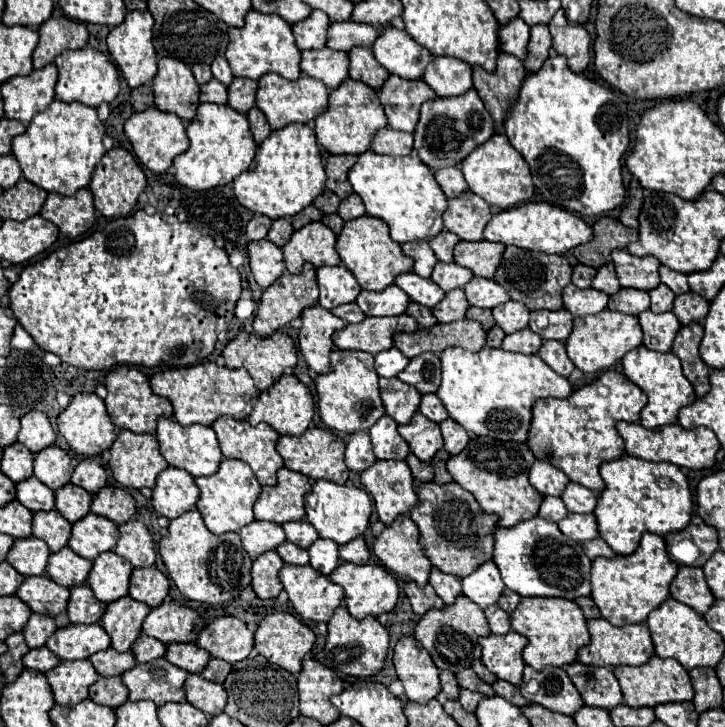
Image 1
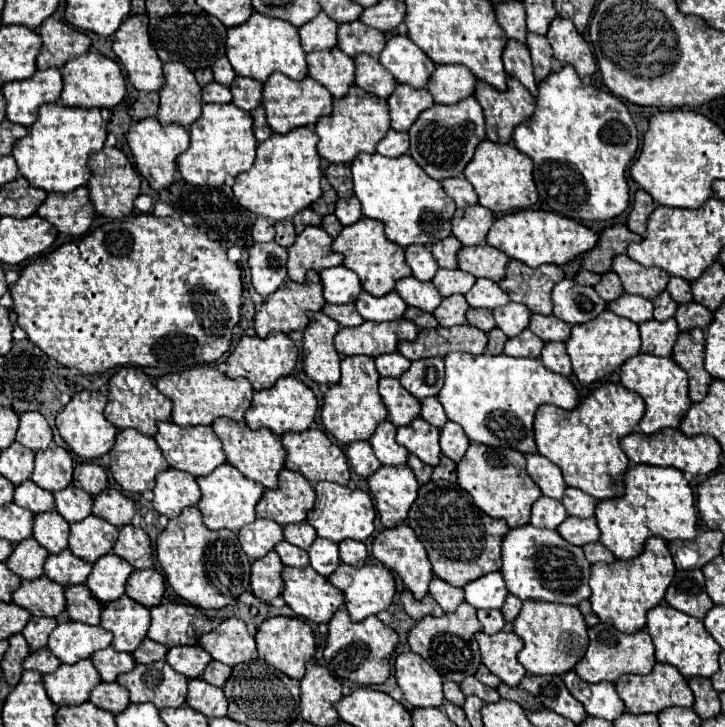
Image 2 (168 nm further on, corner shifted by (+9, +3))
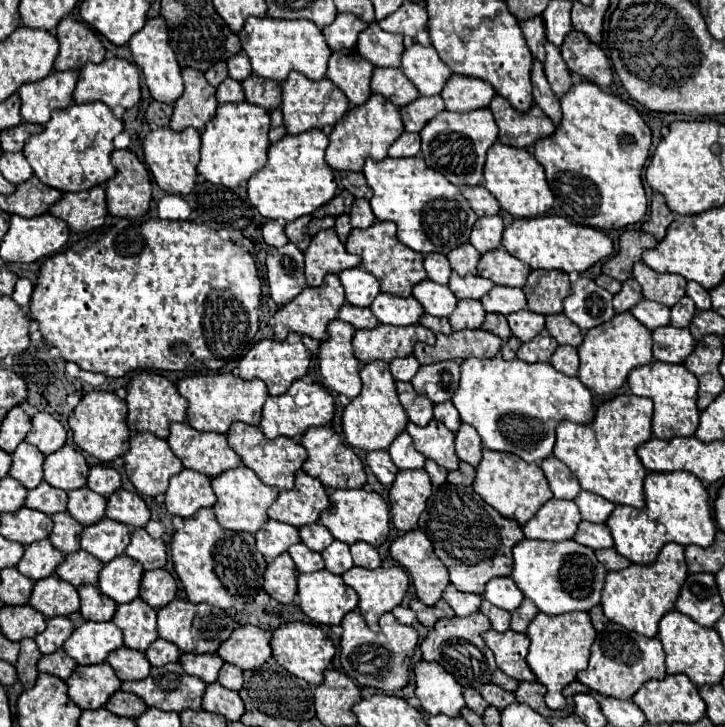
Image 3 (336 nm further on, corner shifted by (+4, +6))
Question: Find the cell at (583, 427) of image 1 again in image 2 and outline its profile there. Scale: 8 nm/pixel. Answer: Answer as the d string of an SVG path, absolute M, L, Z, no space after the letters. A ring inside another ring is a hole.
M604 383L598 389L594 389L588 397L584 397L574 409L566 411L566 409L558 409L552 405L540 405L536 411L536 419L534 419L534 439L536 439L536 447L538 453L544 455L546 459L550 459L554 465L560 467L564 481L570 487L582 489L584 493L596 497L596 499L610 499L614 495L622 493L620 481L624 471L628 469L630 461L624 455L624 451L618 445L618 439L632 433L640 421L640 417L644 415L644 401L638 393L622 387L620 383Z

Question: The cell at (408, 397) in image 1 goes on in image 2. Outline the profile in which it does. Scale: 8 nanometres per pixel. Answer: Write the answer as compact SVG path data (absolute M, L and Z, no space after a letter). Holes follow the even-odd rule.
M382 377L380 379L380 395L388 409L388 419L400 427L408 425L416 415L420 415L420 401L408 393L398 379Z

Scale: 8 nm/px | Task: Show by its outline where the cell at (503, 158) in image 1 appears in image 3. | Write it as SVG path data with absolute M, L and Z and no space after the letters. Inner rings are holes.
M495 142L487 152L483 176L485 176L483 186L499 200L503 210L517 218L543 216L553 206L553 192L545 180L545 172L541 170L541 164L535 160L535 156L525 148L513 148Z

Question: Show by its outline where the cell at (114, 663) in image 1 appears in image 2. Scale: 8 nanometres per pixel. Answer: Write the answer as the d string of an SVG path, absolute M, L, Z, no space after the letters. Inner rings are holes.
M106 647L106 649L100 649L100 651L92 653L90 659L92 659L94 667L98 669L102 681L108 681L108 683L116 681L116 677L120 673L126 673L136 665L136 661L130 653L120 653L112 647Z

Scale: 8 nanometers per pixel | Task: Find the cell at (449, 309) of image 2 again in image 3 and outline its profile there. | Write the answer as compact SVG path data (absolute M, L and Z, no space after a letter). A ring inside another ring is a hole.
M459 300L455 312L449 316L449 322L455 330L465 330L465 328L481 328L485 322L485 308L477 300Z

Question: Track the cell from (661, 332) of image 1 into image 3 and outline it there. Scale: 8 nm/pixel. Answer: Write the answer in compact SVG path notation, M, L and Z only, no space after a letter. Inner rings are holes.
M663 326L663 330L653 330L653 342L655 360L669 364L683 364L697 344L689 330L677 330L675 326Z

